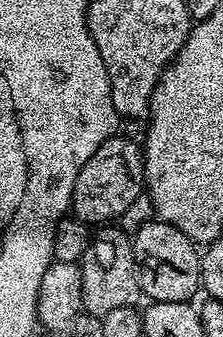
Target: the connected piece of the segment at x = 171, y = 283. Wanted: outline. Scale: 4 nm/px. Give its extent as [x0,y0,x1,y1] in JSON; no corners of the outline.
[131,219,202,301]

